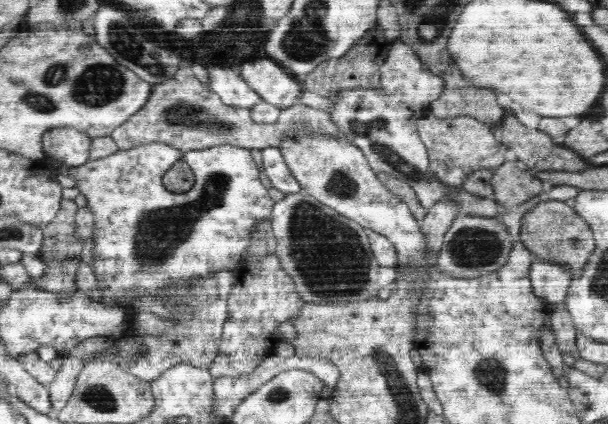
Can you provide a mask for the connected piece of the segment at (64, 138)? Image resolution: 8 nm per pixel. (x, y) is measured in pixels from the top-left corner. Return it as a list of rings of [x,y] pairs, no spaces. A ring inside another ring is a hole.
[[[52,128],[42,138],[45,155],[55,157],[67,167],[85,165],[90,160],[93,139],[74,128]]]

